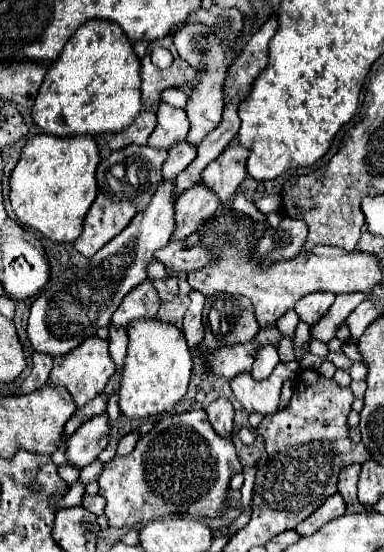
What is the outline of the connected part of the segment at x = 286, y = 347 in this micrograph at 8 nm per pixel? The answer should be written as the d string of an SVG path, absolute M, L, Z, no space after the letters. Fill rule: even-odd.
M284 336L284 341L280 341L280 345L278 345L278 354L282 363L288 363L288 361L296 359L294 357L294 343L292 338Z

